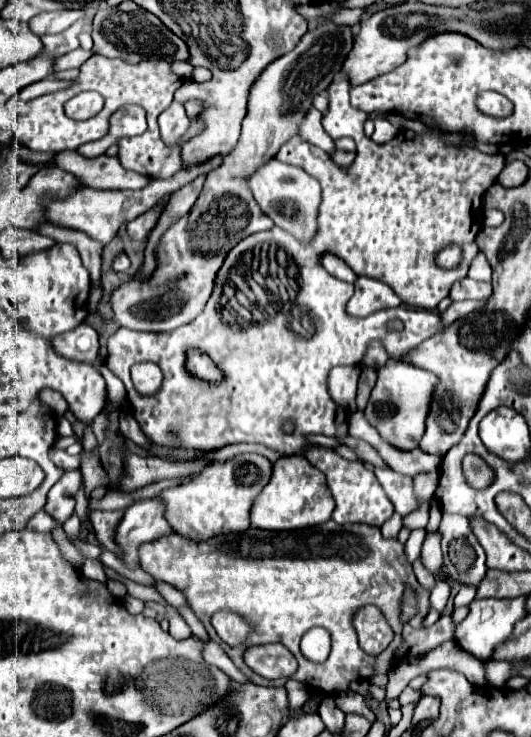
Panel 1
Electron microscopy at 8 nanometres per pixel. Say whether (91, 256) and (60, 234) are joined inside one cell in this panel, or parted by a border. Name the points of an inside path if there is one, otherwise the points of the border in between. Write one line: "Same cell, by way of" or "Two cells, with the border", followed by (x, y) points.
Same cell, by way of (92, 250)

